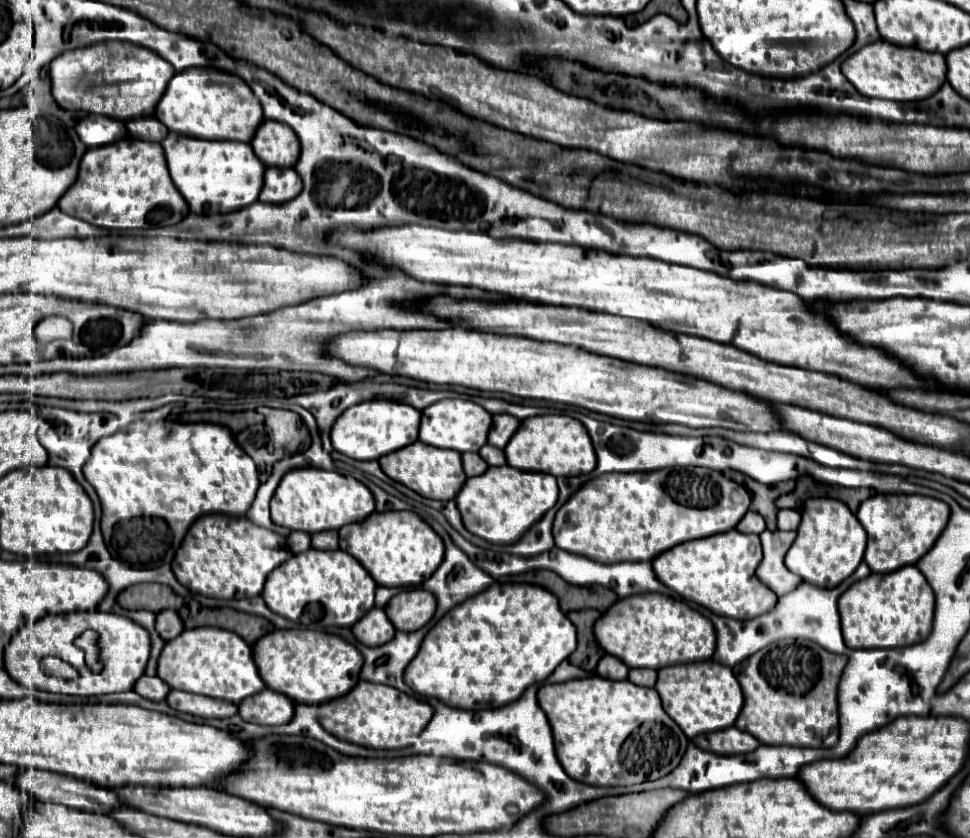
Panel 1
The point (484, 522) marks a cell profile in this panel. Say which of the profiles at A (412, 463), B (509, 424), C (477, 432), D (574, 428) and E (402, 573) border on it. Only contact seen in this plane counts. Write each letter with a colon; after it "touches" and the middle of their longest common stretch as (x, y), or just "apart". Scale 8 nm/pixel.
A: touches (461, 488)
B: apart
C: apart
D: touches (531, 471)
E: apart

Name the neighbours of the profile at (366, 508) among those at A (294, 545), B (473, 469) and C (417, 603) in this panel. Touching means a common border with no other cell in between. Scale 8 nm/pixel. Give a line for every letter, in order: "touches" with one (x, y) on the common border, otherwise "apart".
A: touches (301, 531)
B: apart
C: apart

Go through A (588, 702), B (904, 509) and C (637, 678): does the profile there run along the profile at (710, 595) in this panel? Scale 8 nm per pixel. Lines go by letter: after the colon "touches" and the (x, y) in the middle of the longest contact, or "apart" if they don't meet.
A: apart
B: apart
C: apart

